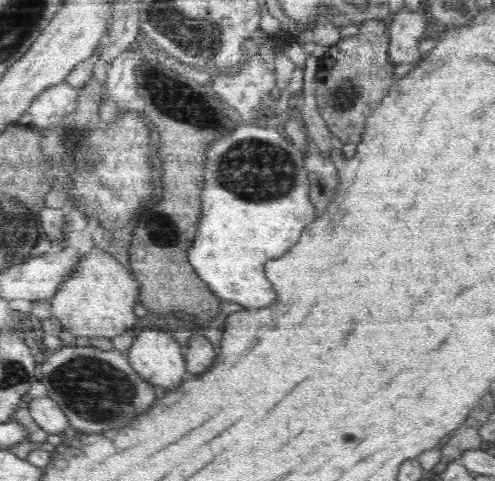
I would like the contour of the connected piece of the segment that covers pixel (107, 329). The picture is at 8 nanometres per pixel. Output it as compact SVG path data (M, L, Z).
M93 247L75 273L59 286L58 293L51 297L51 315L59 319L64 331L69 331L76 337L115 337L125 331L131 331L137 323L133 307L139 287L141 282L134 273L127 273L127 269L107 251Z

